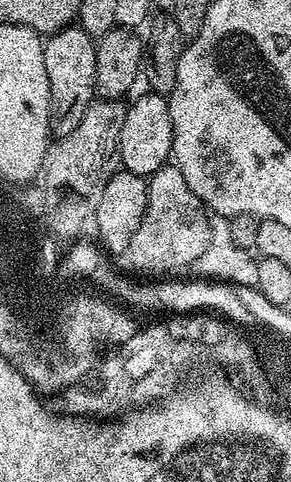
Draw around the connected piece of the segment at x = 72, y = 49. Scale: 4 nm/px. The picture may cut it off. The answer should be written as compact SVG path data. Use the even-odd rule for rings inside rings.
M66 27L44 38L43 67L47 67L49 84L49 124L52 132L64 135L72 131L83 119L87 107L95 99L95 51L94 38L79 27Z

